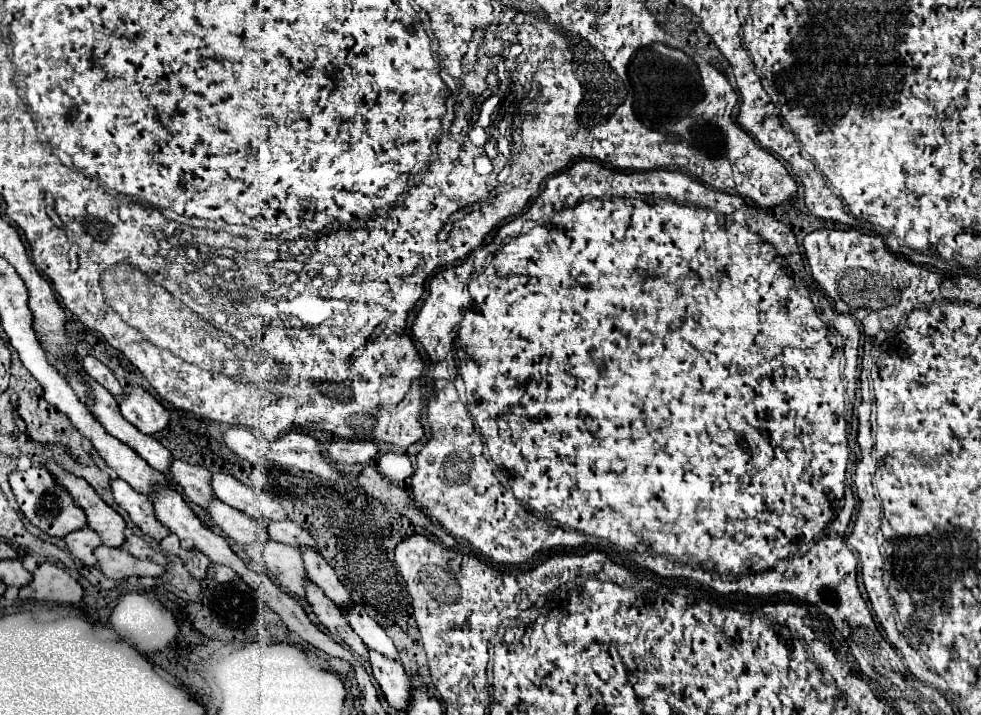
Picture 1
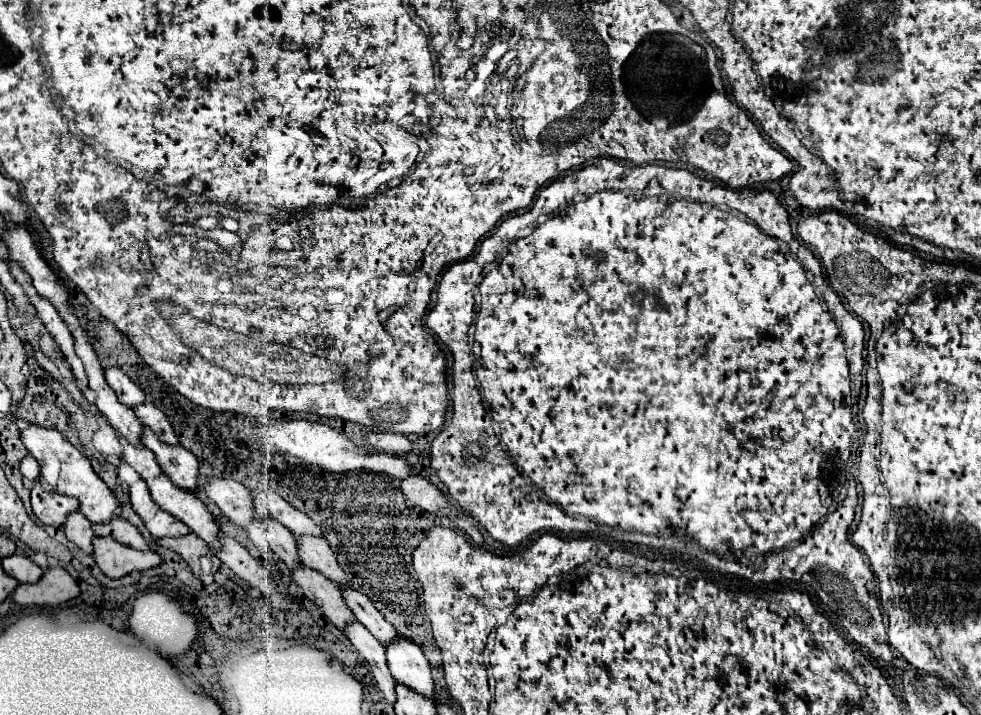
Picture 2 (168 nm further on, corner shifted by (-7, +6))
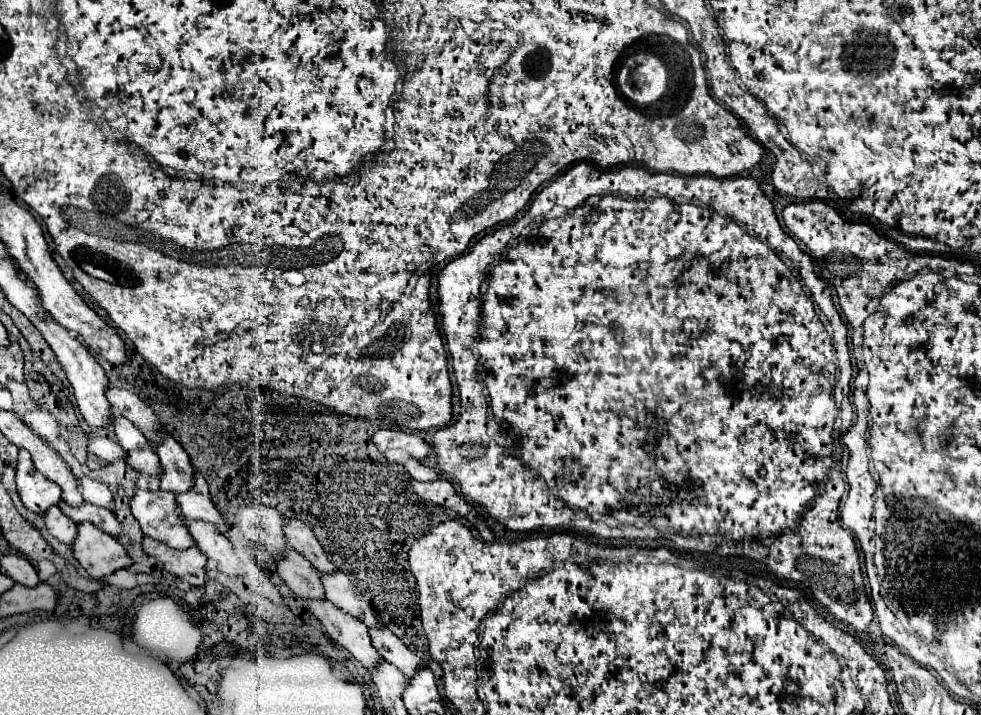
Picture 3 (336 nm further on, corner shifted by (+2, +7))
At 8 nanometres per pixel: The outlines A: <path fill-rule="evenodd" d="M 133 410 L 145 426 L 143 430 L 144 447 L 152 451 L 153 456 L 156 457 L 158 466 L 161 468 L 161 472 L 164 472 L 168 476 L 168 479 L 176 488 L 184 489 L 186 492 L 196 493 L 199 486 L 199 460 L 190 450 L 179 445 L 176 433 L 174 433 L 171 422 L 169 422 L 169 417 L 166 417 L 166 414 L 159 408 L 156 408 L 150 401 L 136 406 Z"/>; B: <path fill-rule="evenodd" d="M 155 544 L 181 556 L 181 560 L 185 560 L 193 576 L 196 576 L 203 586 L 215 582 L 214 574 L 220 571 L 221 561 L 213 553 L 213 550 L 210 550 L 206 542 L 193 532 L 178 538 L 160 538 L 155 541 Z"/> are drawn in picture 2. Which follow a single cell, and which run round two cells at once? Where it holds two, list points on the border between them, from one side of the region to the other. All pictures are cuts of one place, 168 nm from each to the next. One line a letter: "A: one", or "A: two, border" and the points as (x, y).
A: two, border (145, 427), (149, 427), (161, 442), (178, 445)
B: one

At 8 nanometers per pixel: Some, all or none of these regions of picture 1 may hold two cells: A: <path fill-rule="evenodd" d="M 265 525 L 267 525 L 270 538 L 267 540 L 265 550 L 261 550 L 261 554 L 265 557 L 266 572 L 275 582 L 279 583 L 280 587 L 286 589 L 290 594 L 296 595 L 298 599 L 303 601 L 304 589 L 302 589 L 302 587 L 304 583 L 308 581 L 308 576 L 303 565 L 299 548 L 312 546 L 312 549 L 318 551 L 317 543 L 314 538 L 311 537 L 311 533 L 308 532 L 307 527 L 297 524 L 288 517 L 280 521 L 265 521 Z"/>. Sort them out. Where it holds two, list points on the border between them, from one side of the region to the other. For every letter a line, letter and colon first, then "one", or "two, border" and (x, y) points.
A: two, border (270, 539), (282, 541), (298, 549)

